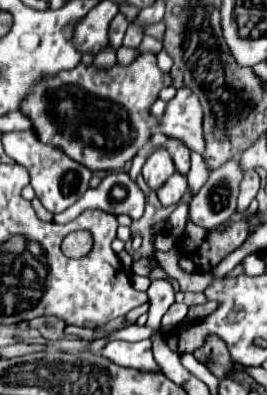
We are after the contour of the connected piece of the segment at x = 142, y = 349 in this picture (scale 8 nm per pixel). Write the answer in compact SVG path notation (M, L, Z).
M144 339L138 343L108 341L102 349L102 355L108 357L110 361L114 361L116 365L122 365L122 367L158 371L158 365L152 357L152 341L150 339Z

